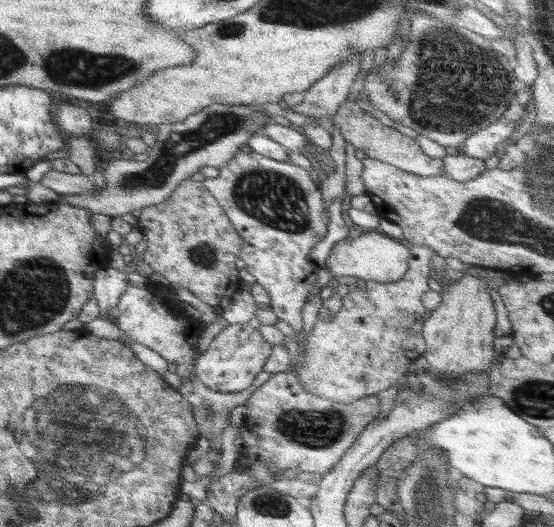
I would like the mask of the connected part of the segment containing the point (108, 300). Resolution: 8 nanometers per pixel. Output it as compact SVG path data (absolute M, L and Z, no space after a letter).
M108 266L95 272L93 298L97 301L100 317L108 317L109 310L117 307L127 284L127 275L122 270Z

